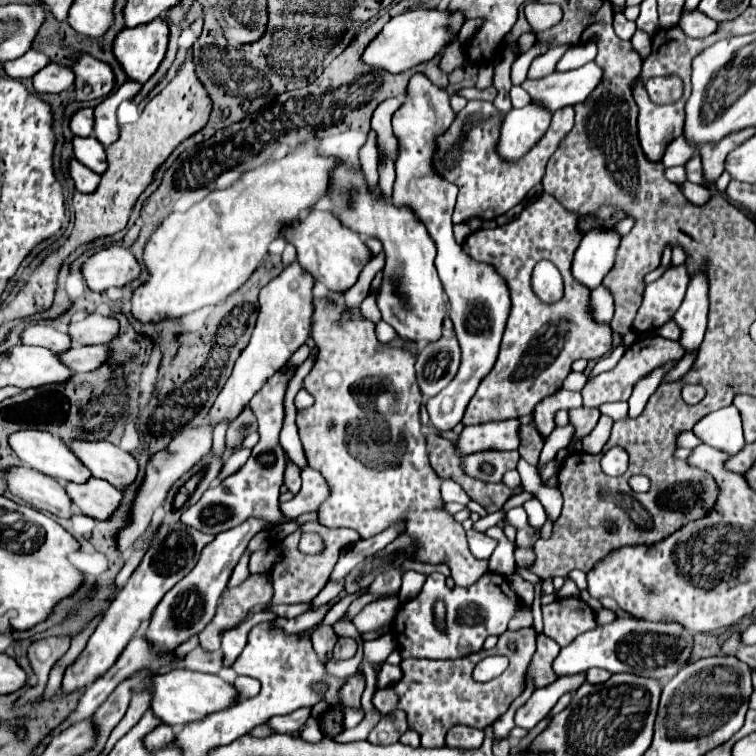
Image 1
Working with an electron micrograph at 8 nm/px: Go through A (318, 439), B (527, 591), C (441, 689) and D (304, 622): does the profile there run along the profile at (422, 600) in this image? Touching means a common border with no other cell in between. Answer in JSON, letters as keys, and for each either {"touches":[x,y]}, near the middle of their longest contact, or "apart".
{"A":{"touches":[474,582]},"B":{"touches":[512,590]},"C":{"touches":[442,659]},"D":"apart"}

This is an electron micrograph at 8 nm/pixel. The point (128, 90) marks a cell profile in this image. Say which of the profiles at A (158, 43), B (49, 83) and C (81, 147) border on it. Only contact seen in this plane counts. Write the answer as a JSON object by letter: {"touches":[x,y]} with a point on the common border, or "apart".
{"A":{"touches":[136,81]},"B":"apart","C":{"touches":[99,141]}}

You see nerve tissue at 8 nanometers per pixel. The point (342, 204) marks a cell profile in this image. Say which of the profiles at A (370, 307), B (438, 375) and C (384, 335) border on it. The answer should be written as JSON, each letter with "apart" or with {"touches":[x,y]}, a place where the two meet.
{"A":{"touches":[378,307]},"B":{"touches":[431,341]},"C":{"touches":[391,326]}}

